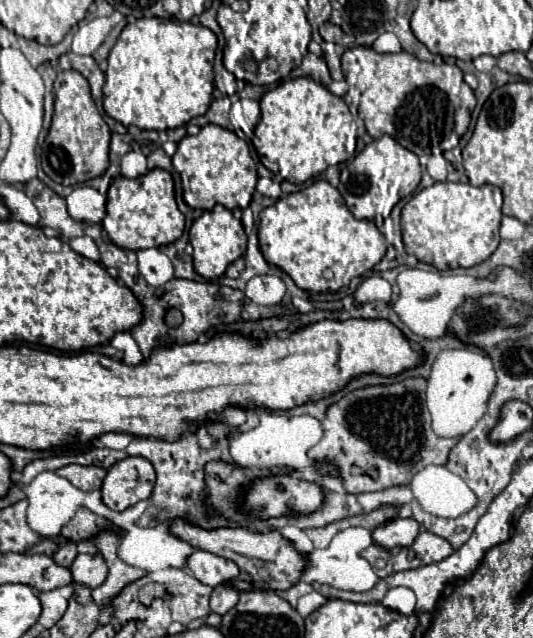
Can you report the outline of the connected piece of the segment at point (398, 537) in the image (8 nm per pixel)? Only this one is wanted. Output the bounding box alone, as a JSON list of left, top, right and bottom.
[372,518,420,548]

